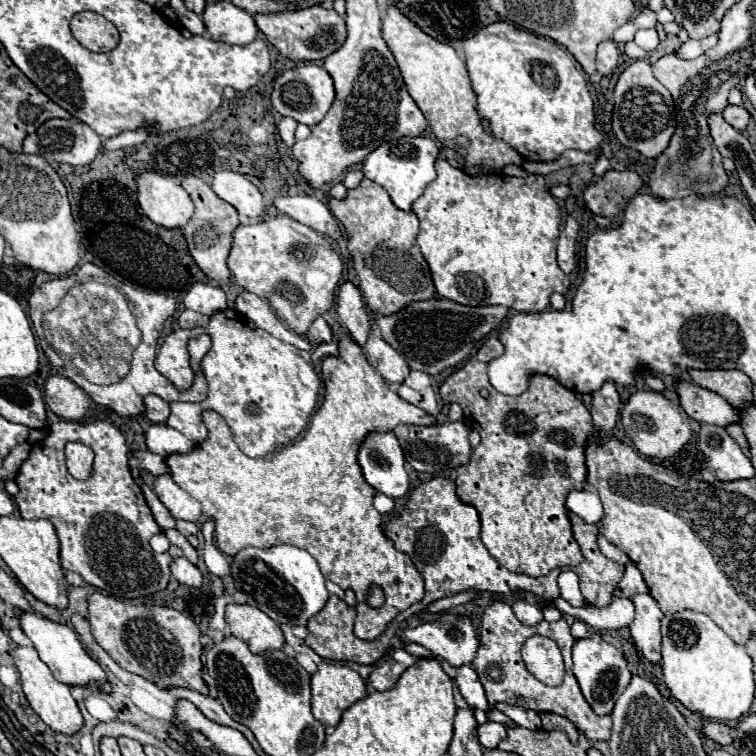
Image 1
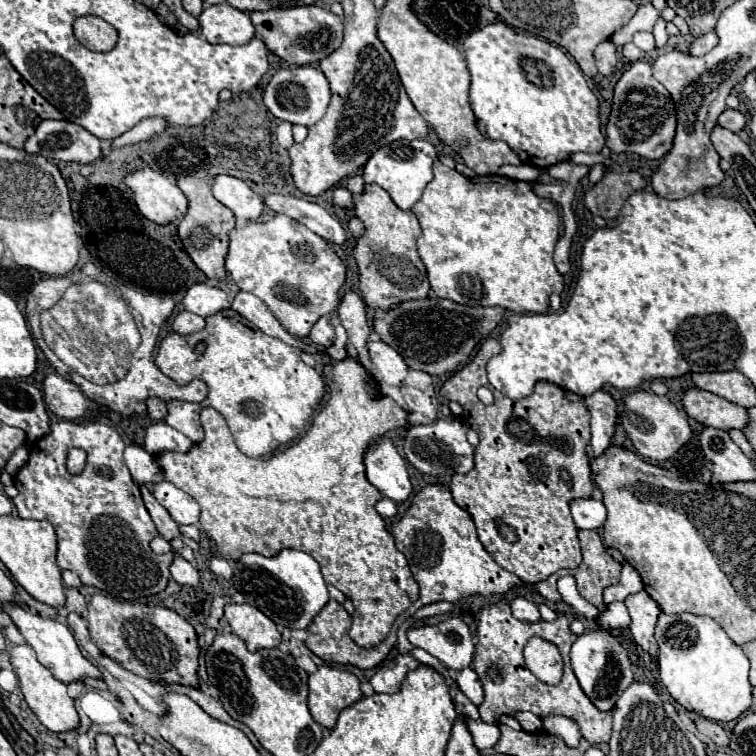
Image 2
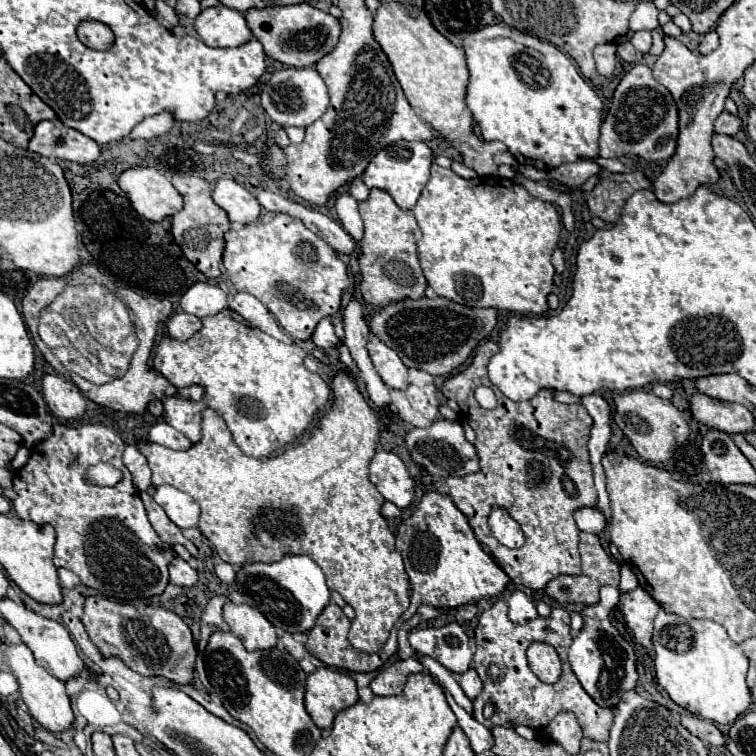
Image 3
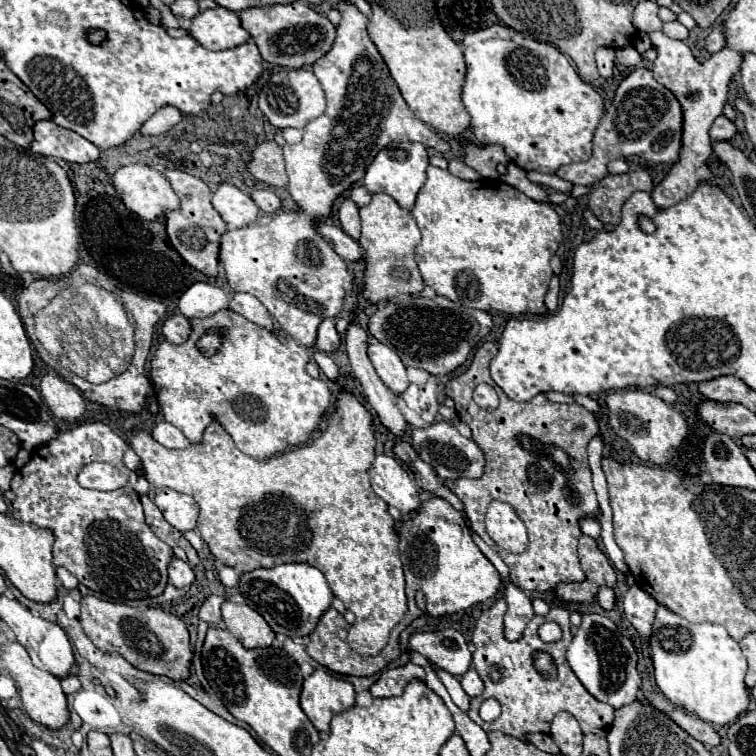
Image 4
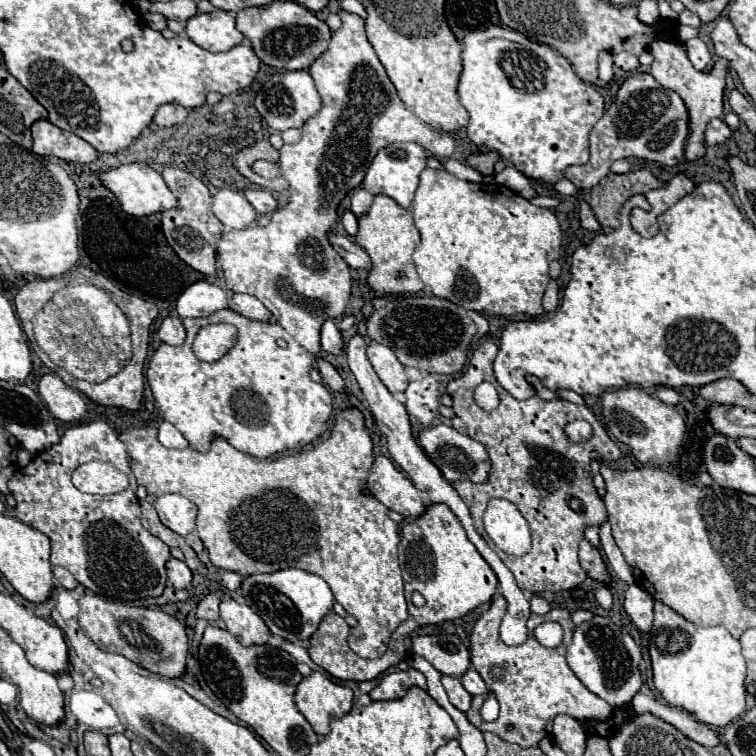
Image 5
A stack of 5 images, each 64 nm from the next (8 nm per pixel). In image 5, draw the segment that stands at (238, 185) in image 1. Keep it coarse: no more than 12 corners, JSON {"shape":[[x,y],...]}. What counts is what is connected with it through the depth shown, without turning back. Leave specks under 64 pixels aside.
{"shape":[[222,188],[212,212],[226,230],[256,222],[256,210],[244,192]]}

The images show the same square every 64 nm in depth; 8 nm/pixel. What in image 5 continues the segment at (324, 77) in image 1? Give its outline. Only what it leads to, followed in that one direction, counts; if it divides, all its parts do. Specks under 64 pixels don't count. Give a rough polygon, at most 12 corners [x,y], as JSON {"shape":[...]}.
{"shape":[[306,70],[276,72],[254,106],[270,128],[302,128],[322,100]]}

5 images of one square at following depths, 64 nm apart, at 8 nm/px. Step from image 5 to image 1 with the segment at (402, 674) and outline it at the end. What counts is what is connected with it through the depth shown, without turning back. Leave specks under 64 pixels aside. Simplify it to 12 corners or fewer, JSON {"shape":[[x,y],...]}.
{"shape":[[394,648],[370,674],[376,690],[388,690],[414,664]]}

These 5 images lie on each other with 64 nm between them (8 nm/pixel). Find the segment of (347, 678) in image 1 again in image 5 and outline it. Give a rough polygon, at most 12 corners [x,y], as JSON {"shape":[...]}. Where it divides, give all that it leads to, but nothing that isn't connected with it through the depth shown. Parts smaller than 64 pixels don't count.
{"shape":[[324,672],[298,684],[294,700],[314,732],[350,712],[354,694]]}

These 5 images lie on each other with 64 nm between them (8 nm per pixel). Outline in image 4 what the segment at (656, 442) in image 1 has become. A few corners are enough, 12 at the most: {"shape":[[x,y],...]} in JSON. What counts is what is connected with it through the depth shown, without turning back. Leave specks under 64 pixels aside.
{"shape":[[640,388],[606,398],[614,432],[642,462],[666,464],[685,418]]}

